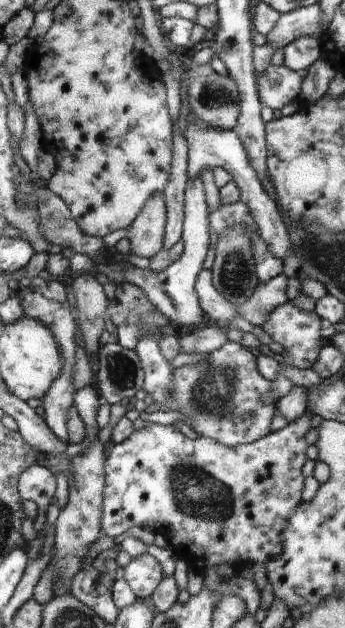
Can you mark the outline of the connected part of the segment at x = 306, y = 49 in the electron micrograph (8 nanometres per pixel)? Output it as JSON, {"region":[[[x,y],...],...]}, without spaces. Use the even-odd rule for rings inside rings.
{"region":[[[312,36],[294,39],[284,47],[284,66],[298,73],[305,73],[318,59],[324,57],[322,41]]]}

